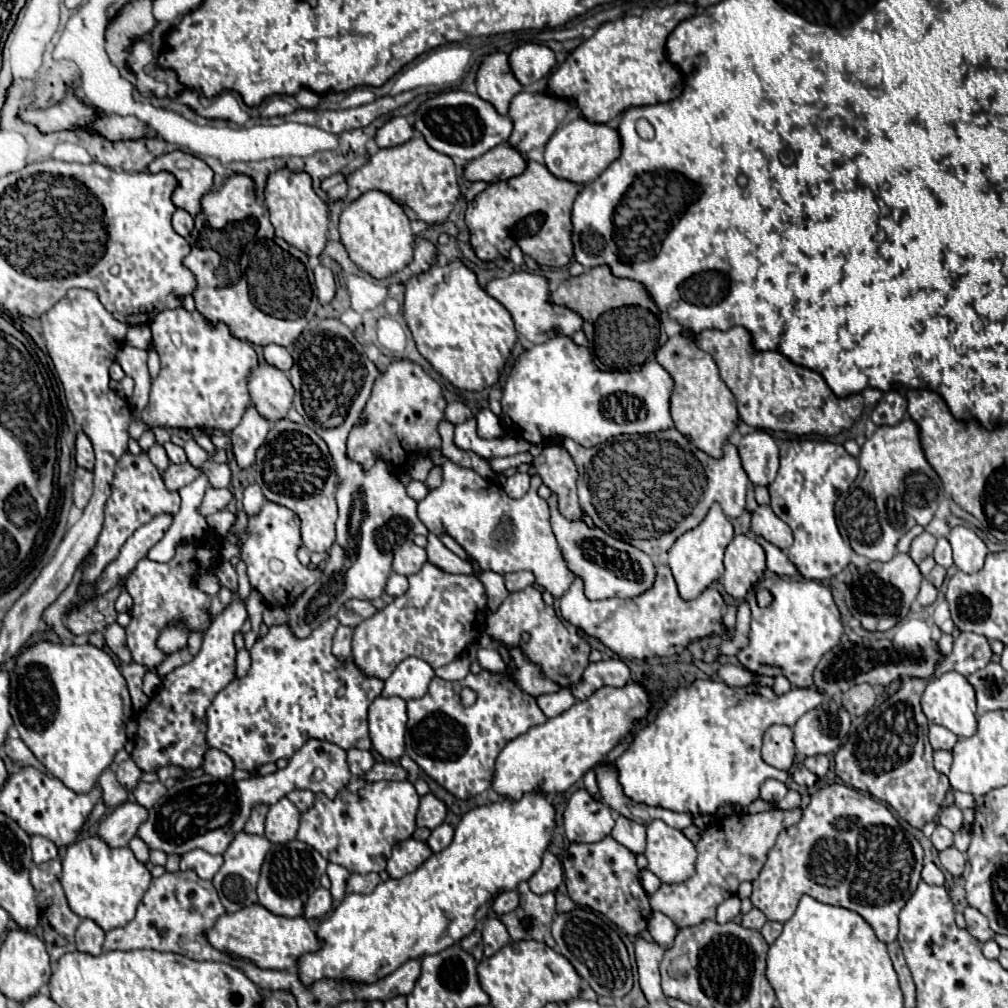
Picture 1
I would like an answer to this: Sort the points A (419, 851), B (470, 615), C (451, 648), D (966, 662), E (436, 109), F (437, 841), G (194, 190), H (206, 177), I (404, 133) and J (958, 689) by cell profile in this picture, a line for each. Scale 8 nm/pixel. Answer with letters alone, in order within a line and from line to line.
A
B C
D
E
F
G H
I
J

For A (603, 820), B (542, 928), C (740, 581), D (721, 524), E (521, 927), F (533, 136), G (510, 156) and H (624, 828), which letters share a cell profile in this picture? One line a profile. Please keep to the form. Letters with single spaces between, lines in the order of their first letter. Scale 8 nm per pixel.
A
B E
C
D
F
G
H

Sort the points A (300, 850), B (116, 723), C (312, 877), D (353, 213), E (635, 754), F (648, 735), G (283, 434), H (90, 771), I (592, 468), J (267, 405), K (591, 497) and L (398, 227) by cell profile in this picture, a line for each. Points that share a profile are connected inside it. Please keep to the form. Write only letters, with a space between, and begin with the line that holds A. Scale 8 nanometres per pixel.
A C
B H
D L
E F
G
I K
J

